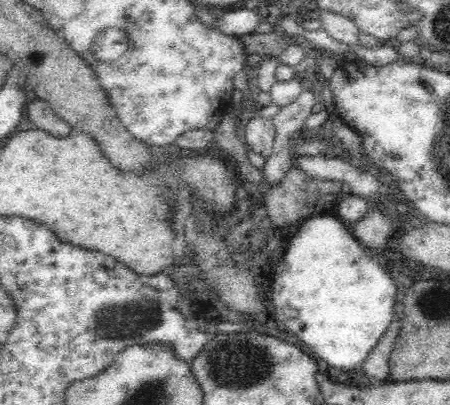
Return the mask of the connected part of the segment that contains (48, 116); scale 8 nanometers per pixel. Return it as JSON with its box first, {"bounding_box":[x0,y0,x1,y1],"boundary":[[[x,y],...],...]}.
{"bounding_box":[26,100,71,137],"boundary":[[[33,100],[26,105],[28,119],[50,135],[66,137],[71,133],[70,123],[62,119],[62,115],[56,112],[50,104],[44,100]]]}

